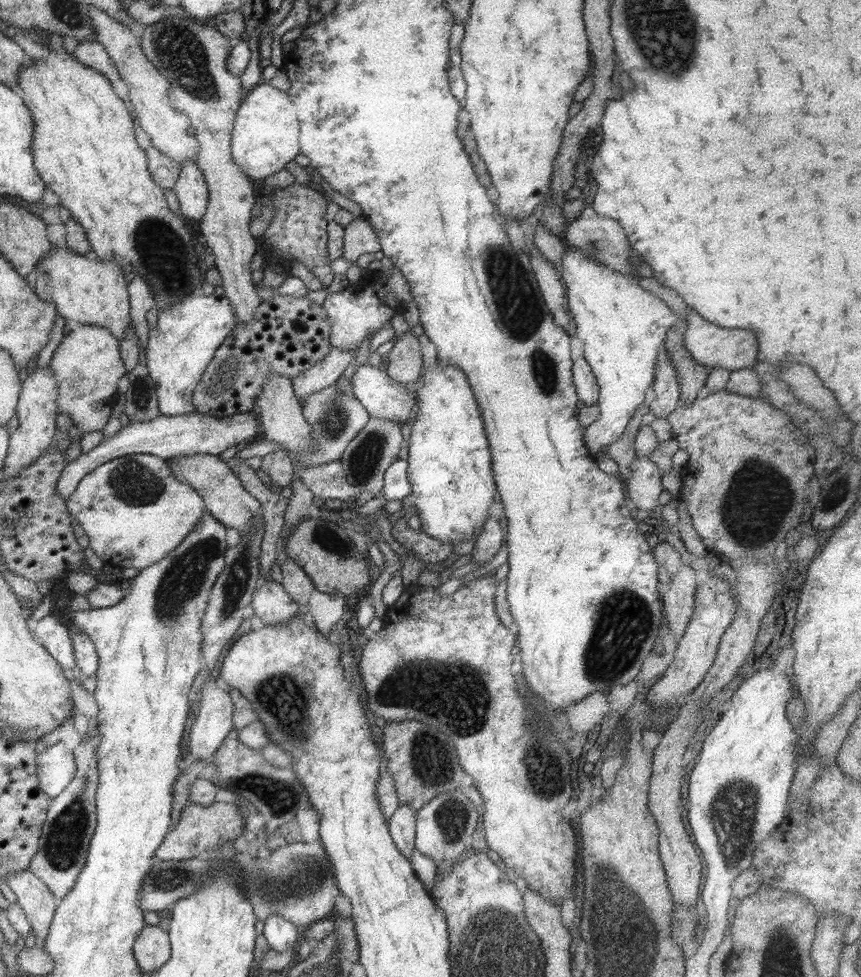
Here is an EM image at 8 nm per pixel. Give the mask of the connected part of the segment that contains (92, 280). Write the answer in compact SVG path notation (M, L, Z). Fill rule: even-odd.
M53 245L35 271L36 294L46 303L54 303L60 317L83 325L100 326L118 340L124 339L131 322L131 304L124 273L117 260L100 261L92 248L82 255Z

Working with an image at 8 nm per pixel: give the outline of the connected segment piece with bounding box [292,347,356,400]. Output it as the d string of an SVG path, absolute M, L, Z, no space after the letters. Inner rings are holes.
M332 347L328 355L324 355L324 358L314 363L310 369L300 371L300 374L292 379L294 392L300 400L316 391L325 392L353 363L356 363L354 349L348 351Z

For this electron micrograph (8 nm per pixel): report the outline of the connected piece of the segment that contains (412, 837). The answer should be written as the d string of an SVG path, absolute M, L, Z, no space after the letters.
M402 804L387 822L396 848L406 858L416 850L416 813L410 805Z

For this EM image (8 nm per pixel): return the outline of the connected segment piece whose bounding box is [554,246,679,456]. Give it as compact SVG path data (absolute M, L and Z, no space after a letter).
M569 246L560 262L554 265L565 285L567 307L576 326L575 335L584 342L584 357L599 386L600 415L592 425L586 427L584 434L585 445L591 454L596 456L620 439L626 425L636 413L636 408L646 400L646 390L654 383L659 349L664 346L666 335L679 316L674 314L662 299L644 290L638 280L631 280L621 272L613 272L594 259L588 259L580 249Z

